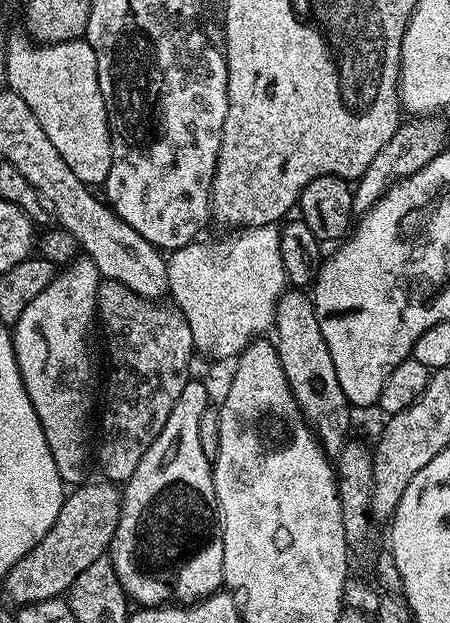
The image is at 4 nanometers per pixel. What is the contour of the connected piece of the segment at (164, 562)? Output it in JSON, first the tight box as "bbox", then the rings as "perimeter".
{"bbox":[110,377,224,607],"perimeter":[[[196,377],[189,378],[186,389],[174,401],[162,433],[146,449],[138,469],[122,487],[120,520],[110,548],[110,558],[124,592],[133,604],[140,607],[187,605],[197,603],[208,595],[215,595],[224,587],[222,569],[222,537],[216,513],[216,494],[212,480],[212,460],[202,453],[202,441],[198,441],[198,425],[202,425],[202,413],[210,405],[208,387]]]}

